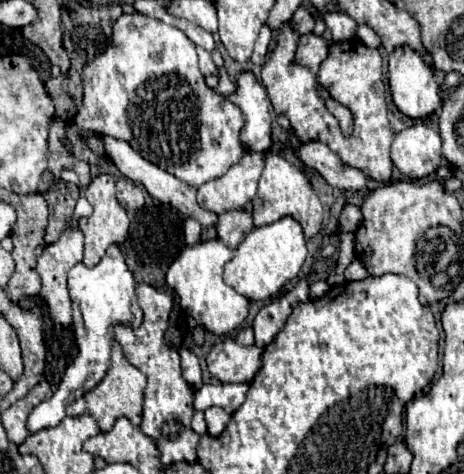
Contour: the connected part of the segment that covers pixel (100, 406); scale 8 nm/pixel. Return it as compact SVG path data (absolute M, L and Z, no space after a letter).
M114 342L112 344L112 364L110 364L104 380L94 390L86 392L82 398L68 405L66 414L77 417L88 413L98 422L102 432L108 432L112 428L112 424L116 422L116 418L120 418L120 416L126 416L134 426L140 426L144 388L146 388L146 376L126 360L122 346L118 342Z

